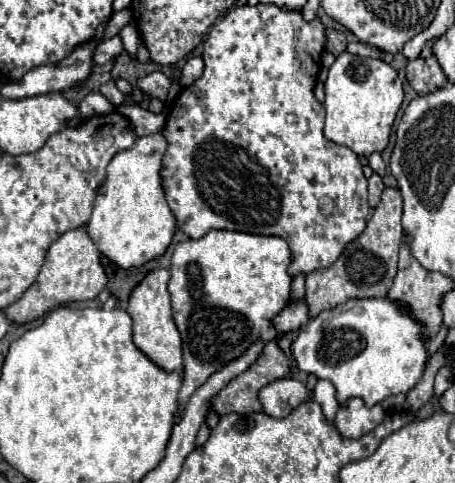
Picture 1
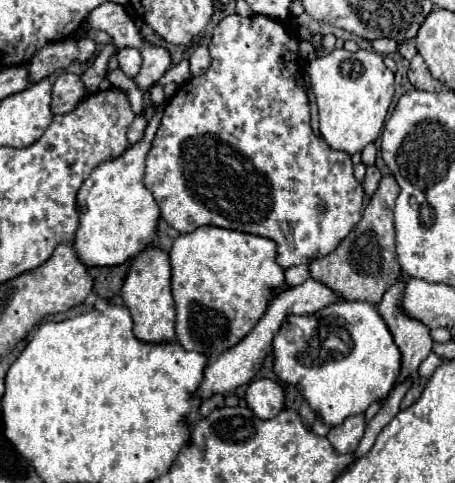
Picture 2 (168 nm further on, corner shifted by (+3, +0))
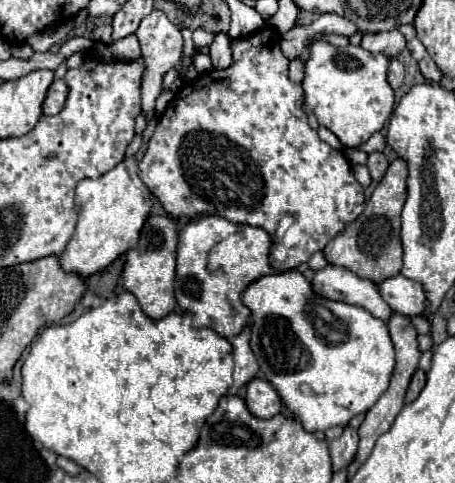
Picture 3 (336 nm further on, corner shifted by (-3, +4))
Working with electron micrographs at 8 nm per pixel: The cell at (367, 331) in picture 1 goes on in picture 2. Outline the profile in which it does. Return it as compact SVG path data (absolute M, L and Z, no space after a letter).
M336 302L314 314L286 318L274 338L274 370L282 382L294 384L302 392L312 410L320 414L328 426L338 426L344 418L364 414L372 402L384 400L390 394L396 386L396 376L400 374L400 350L374 304Z

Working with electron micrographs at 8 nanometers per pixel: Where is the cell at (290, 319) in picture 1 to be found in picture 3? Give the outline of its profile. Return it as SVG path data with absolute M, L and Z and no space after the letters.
M328 264L326 268L316 272L312 284L320 296L362 306L374 318L380 318L384 322L388 322L390 316L394 316L394 310L382 300L376 284L372 280L356 276L348 268Z

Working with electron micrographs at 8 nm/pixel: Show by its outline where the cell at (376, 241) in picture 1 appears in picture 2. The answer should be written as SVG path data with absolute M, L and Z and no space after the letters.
M392 176L380 180L370 204L364 210L358 226L340 242L340 246L326 258L316 258L310 264L310 278L328 286L342 300L366 300L378 304L382 294L400 278L400 264L396 260L396 236L394 236L394 202L400 188Z

